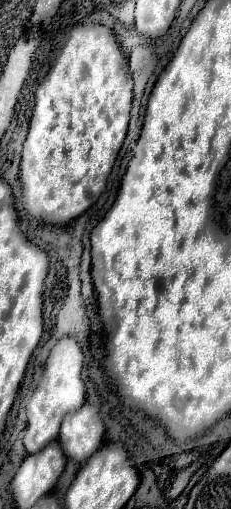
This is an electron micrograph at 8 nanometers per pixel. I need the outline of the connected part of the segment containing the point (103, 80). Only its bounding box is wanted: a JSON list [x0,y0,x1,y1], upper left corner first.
[19,24,133,226]

